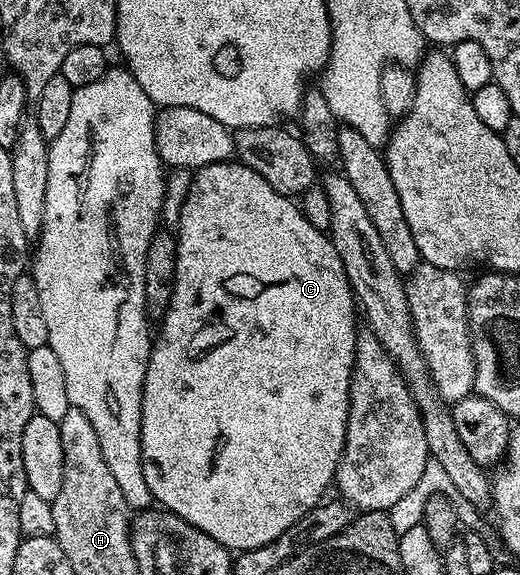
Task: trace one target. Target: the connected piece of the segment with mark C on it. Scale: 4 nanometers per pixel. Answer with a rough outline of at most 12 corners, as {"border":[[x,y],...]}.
{"border":[[193,174],[142,389],[146,485],[229,551],[346,441],[342,257]]}

